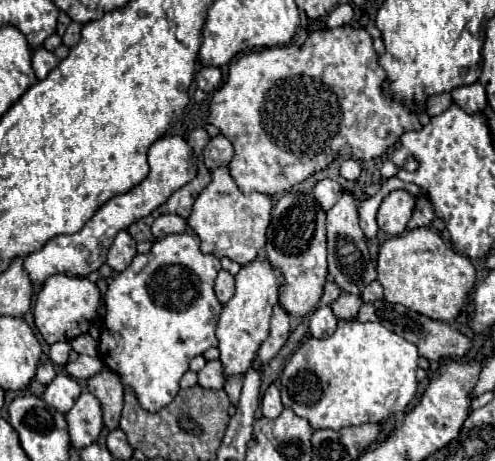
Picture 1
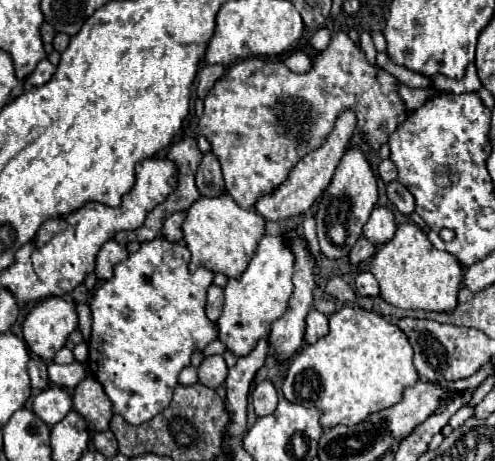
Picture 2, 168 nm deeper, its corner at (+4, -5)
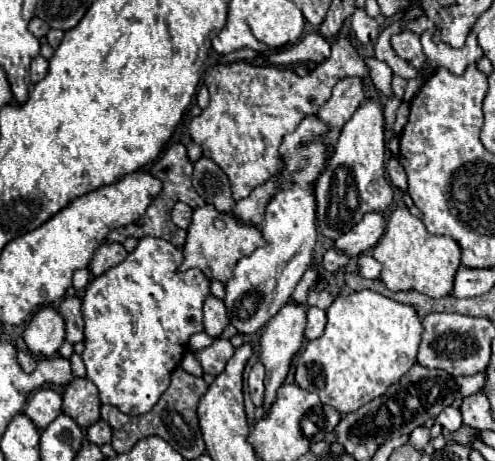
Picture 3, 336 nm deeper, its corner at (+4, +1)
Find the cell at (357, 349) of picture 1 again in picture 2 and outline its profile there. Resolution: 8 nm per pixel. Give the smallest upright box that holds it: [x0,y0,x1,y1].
[283,308,419,428]

